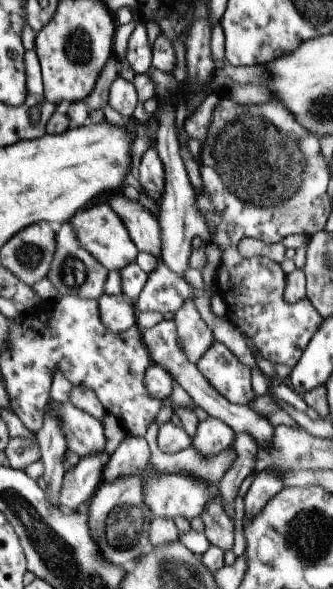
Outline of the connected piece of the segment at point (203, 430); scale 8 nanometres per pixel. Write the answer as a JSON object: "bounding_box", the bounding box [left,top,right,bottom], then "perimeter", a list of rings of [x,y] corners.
{"bounding_box":[191,417,234,457],"perimeter":[[[206,417],[196,423],[194,436],[191,438],[191,445],[204,457],[216,455],[218,451],[224,451],[231,447],[234,440],[232,429],[214,417]]]}

